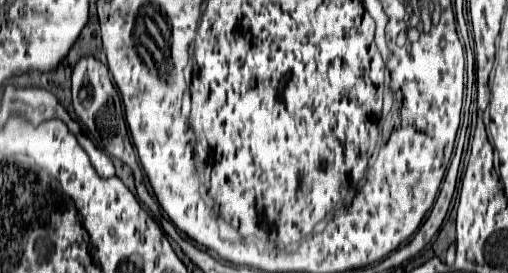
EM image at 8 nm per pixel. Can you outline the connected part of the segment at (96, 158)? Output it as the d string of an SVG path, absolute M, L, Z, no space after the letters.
M79 138L79 142L81 142L81 146L85 148L87 156L91 158L91 164L93 164L95 172L97 172L101 178L111 178L111 176L115 176L115 166L113 166L113 162L111 162L111 158L109 158L107 154L103 154L101 150L97 150L89 138L85 138L85 140Z

